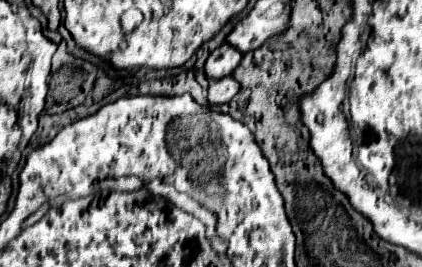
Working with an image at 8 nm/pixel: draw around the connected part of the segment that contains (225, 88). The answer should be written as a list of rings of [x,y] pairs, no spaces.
[[[229,75],[229,77],[221,77],[221,79],[211,79],[209,85],[209,103],[211,105],[223,105],[227,101],[231,101],[239,91],[239,83]]]

